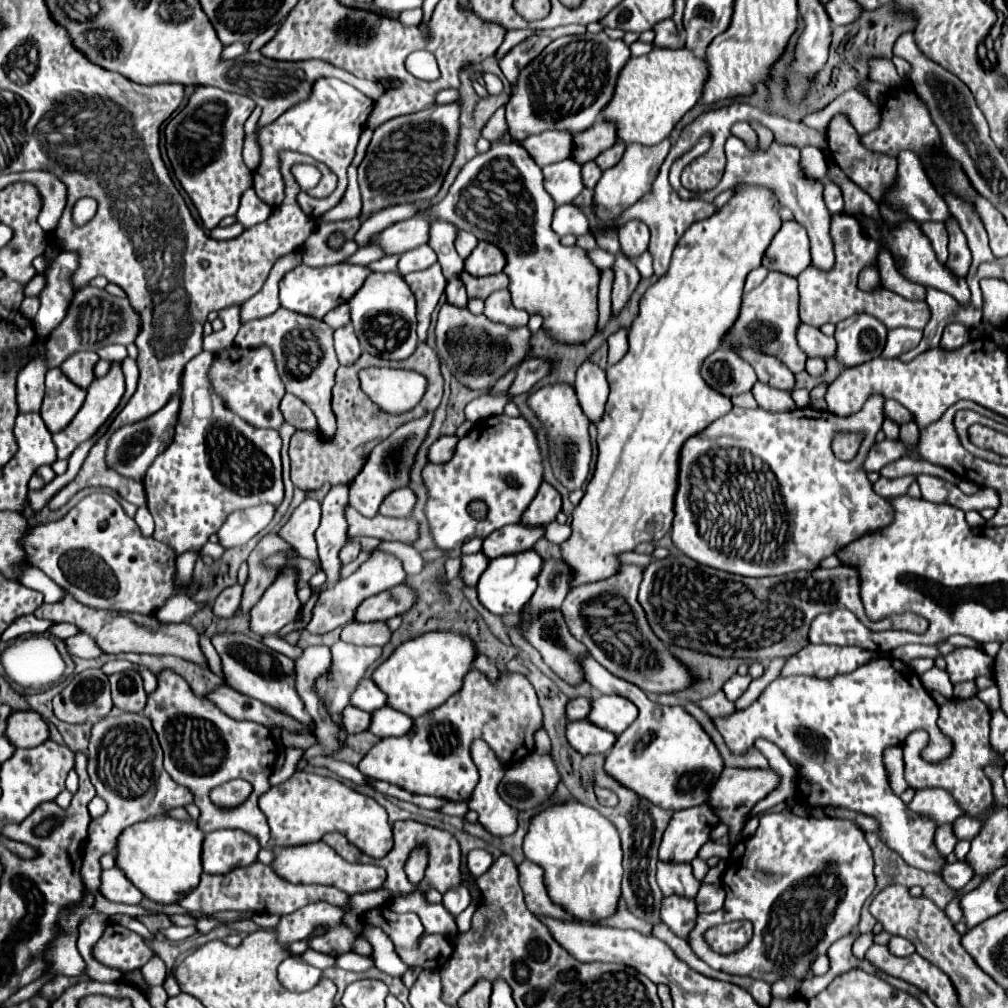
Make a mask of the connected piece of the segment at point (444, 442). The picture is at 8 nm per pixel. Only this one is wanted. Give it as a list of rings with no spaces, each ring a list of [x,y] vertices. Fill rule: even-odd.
[[[440,436],[428,450],[428,462],[434,462],[434,464],[448,462],[452,458],[456,442],[458,442],[456,436]]]

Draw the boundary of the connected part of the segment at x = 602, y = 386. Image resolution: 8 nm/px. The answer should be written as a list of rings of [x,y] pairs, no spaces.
[[[586,360],[576,372],[574,388],[578,394],[580,406],[584,408],[584,414],[588,414],[590,420],[596,424],[604,414],[604,404],[610,392],[606,370],[594,364],[592,360]]]

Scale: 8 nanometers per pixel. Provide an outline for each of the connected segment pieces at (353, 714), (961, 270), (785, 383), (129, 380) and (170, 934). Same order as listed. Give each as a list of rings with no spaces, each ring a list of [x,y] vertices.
[[[346,706],[344,708],[344,712],[342,712],[342,728],[348,734],[364,732],[368,728],[368,724],[370,724],[370,714],[368,712],[360,712],[354,706]]]
[[[950,216],[946,222],[944,222],[946,230],[948,230],[948,250],[950,250],[950,256],[948,256],[948,262],[952,272],[956,272],[958,276],[966,276],[968,268],[970,268],[970,250],[966,246],[966,236],[964,232],[960,230],[958,226],[958,220],[954,216]]]
[[[742,348],[742,350],[738,350],[738,354],[754,366],[758,380],[762,380],[764,384],[778,388],[778,390],[786,390],[786,392],[790,392],[794,388],[794,384],[796,384],[794,374],[788,370],[786,364],[782,364],[774,356],[766,356],[766,354],[754,352],[750,348]]]
[[[126,358],[124,362],[122,362],[122,370],[124,370],[124,376],[126,376],[126,402],[128,402],[128,398],[134,394],[134,390],[136,390],[136,382],[138,382],[138,366],[136,366],[136,360],[132,360],[132,358]]]
[[[170,926],[160,930],[160,933],[164,935],[168,940],[182,940],[182,938],[188,938],[192,934],[196,934],[196,928],[190,926],[190,928],[180,928],[180,926]]]

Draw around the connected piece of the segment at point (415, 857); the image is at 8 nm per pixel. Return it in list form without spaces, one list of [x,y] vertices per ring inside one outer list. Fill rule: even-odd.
[[[414,852],[412,856],[410,856],[410,860],[406,862],[406,876],[408,876],[408,880],[414,884],[414,886],[418,886],[422,880],[424,880],[424,870],[426,870],[426,856],[422,854],[422,852]]]

